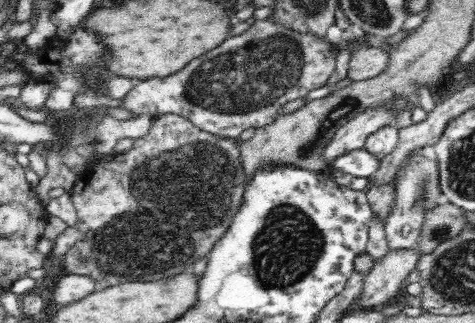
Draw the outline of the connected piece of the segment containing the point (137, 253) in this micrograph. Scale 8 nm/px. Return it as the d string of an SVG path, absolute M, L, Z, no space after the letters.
M164 114L155 117L148 134L135 139L135 144L131 149L121 154L101 155L101 158L93 163L91 168L86 168L85 171L78 174L77 181L70 193L77 212L75 227L83 234L83 237L65 254L63 266L70 274L90 277L98 290L128 282L154 282L188 272L194 262L207 256L211 246L226 232L234 213L244 204L243 196L248 173L240 159L238 143L238 140L206 132L180 116Z

